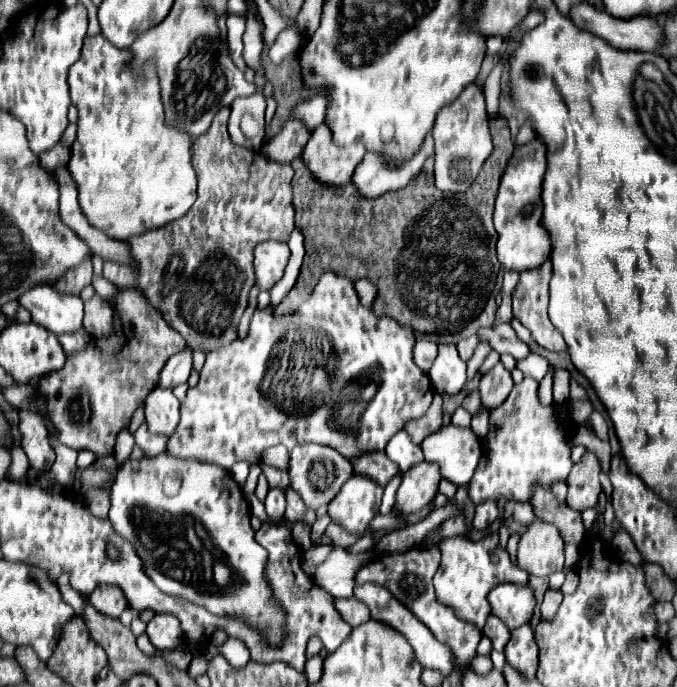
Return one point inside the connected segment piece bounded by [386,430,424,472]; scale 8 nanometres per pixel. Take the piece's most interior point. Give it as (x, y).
(402, 451)

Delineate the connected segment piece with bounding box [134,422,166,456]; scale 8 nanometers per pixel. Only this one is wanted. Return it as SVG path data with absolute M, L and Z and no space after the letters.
M144 422L144 424L134 432L134 440L148 456L156 456L164 452L164 446L166 446L166 438L150 434L146 422Z

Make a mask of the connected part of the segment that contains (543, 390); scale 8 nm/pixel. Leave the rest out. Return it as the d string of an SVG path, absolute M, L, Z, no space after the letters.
M554 366L548 368L546 376L540 380L540 390L538 390L538 398L542 400L542 404L552 404L552 378L554 378Z

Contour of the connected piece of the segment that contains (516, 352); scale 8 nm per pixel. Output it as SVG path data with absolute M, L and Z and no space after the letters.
M498 324L494 328L480 328L480 340L488 340L498 354L512 354L516 360L522 360L530 354L526 342L522 342L510 324Z

